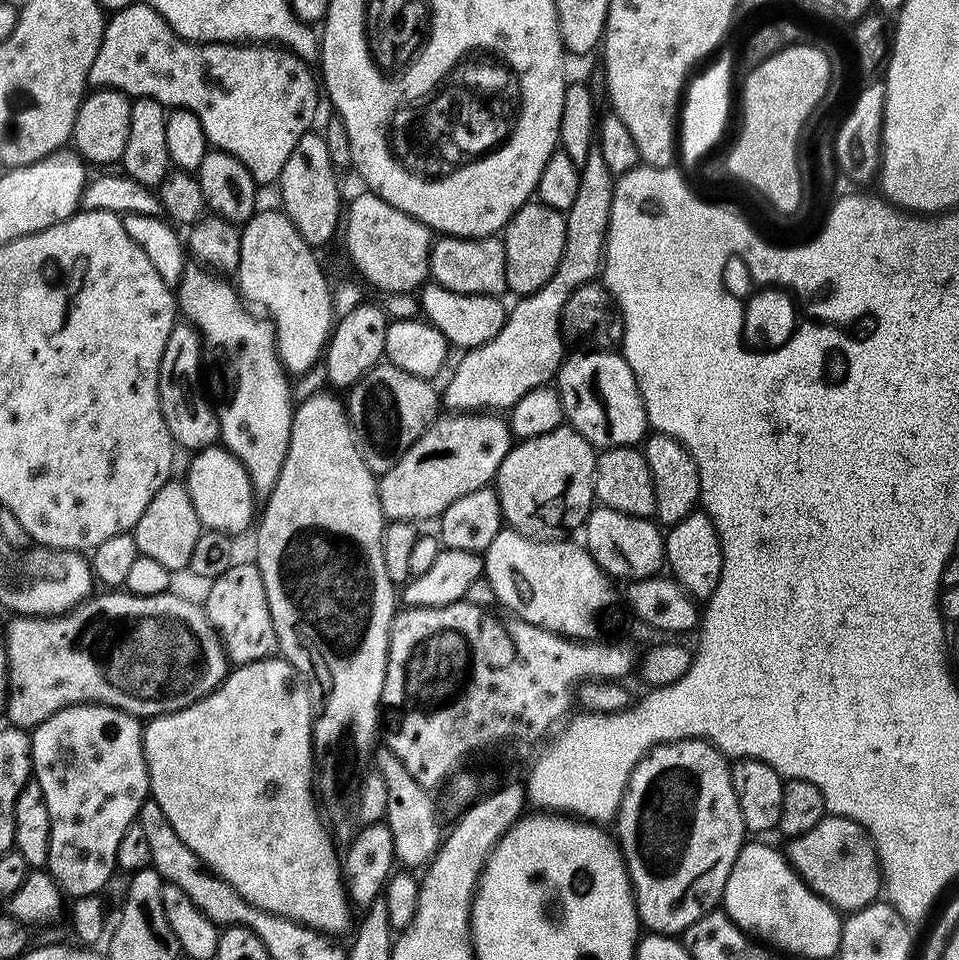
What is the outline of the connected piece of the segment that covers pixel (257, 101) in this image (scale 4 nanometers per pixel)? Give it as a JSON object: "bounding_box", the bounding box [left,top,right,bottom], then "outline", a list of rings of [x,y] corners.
{"bounding_box":[88,2,322,186],"outline":[[[134,2],[130,6],[113,12],[107,17],[104,25],[104,37],[98,46],[98,54],[90,66],[88,83],[93,89],[112,88],[115,92],[122,92],[129,98],[150,98],[151,100],[156,100],[168,110],[174,108],[190,110],[202,122],[202,130],[206,130],[206,138],[209,145],[213,149],[238,158],[238,162],[242,162],[242,166],[246,166],[252,171],[252,177],[255,178],[257,185],[264,186],[264,184],[275,185],[279,181],[282,174],[282,166],[286,166],[286,158],[290,158],[290,150],[294,150],[294,146],[298,146],[298,138],[302,138],[302,134],[306,134],[315,125],[312,123],[316,120],[316,111],[320,108],[320,100],[322,104],[322,92],[318,87],[317,77],[314,75],[314,72],[314,77],[312,77],[312,72],[308,68],[311,67],[294,53],[275,44],[241,42],[239,44],[203,45],[191,40],[183,40],[180,36],[177,36],[175,30],[147,2]]]}

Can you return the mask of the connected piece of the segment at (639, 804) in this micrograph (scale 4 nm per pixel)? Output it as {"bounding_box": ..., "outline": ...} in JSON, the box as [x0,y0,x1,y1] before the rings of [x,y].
{"bounding_box":[614,740,746,937],"outline":[[[671,740],[669,744],[657,744],[656,747],[644,753],[644,757],[634,766],[628,784],[624,787],[624,797],[620,808],[616,811],[614,827],[616,827],[615,839],[618,841],[620,851],[624,853],[624,863],[628,865],[628,876],[632,880],[632,893],[636,895],[636,912],[640,916],[641,925],[649,933],[661,936],[675,937],[677,934],[683,934],[690,925],[698,922],[698,918],[713,911],[723,901],[726,878],[730,878],[730,870],[746,843],[742,810],[738,810],[738,798],[734,798],[732,766],[729,757],[718,751],[707,740]]]}

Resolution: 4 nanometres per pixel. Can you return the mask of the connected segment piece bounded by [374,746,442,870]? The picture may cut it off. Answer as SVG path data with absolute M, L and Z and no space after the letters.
M380 746L375 749L375 760L375 771L380 773L388 791L386 823L390 834L394 838L397 861L408 870L423 869L435 855L442 841L440 820L436 817L436 804L432 801L433 793L429 789L423 788L408 773L404 763L387 746Z

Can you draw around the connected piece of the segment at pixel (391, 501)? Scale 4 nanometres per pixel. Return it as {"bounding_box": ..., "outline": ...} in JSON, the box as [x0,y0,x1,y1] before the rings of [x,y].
{"bounding_box":[379,410,513,522],"outline":[[[477,410],[437,416],[399,462],[379,477],[380,505],[385,517],[405,522],[440,517],[446,506],[462,498],[462,494],[487,488],[495,481],[498,466],[502,466],[502,458],[506,458],[513,443],[503,415]]]}

